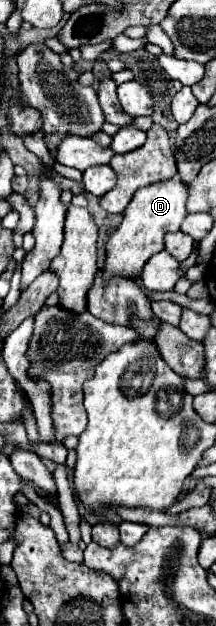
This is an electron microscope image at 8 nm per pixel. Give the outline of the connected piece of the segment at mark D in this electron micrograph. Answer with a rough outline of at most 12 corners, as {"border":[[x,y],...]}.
{"border":[[188,187],[134,193],[106,243],[102,279],[140,277],[180,231]]}

